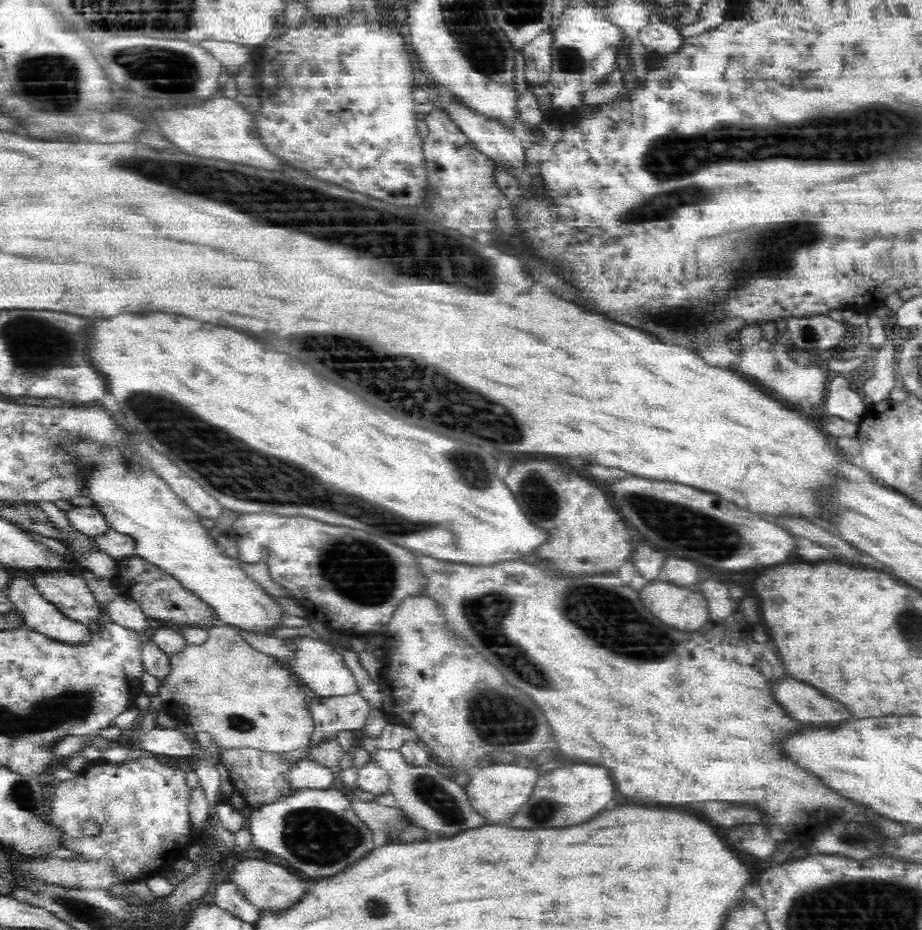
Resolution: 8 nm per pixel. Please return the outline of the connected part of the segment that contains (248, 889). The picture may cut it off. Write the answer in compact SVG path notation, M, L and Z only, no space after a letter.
M246 858L238 861L233 868L231 878L248 901L261 912L278 912L282 908L288 908L304 894L308 885L304 880L290 873L287 868L260 858Z

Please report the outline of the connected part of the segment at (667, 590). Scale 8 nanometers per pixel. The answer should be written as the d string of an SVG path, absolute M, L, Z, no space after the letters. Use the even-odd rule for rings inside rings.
M656 581L647 583L640 590L640 600L644 608L660 618L661 622L682 631L700 629L709 620L710 605L700 590L694 588L680 588L668 582Z

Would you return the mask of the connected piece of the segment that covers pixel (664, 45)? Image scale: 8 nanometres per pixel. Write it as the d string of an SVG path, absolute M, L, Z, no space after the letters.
M662 21L644 24L641 32L636 36L640 44L645 46L649 53L674 52L680 46L682 37L677 27L670 26Z

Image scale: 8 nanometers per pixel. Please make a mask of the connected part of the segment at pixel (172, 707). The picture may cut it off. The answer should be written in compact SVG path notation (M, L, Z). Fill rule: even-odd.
M223 625L208 631L208 640L200 646L188 645L184 652L170 658L170 676L157 692L156 706L161 718L192 726L192 732L210 735L217 746L240 748L248 746L273 753L294 752L310 744L314 720L306 702L298 702L298 692L304 690L299 677L276 659L258 652L232 627Z

